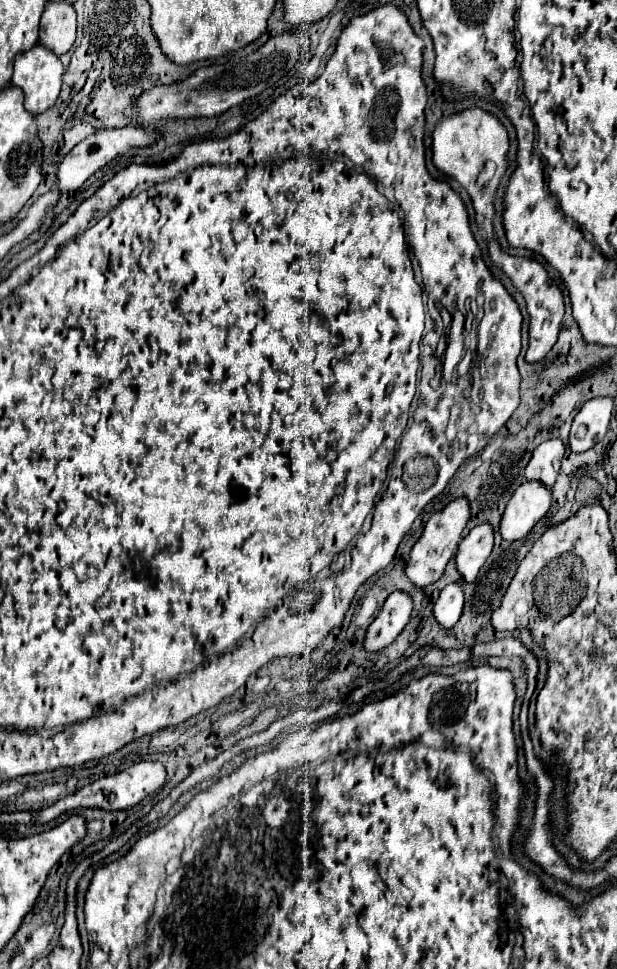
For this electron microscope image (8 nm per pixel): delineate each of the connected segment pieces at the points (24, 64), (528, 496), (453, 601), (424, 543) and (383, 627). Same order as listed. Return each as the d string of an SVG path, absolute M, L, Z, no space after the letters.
M37 44L15 58L11 84L23 90L25 110L37 116L55 104L61 90L61 76L63 64L59 56Z
M523 480L505 508L499 528L503 540L513 542L525 538L533 530L533 526L549 512L549 508L551 488L541 480Z
M451 582L447 584L441 594L439 600L435 602L435 618L443 628L453 628L463 612L463 604L465 604L465 584L463 582Z
M455 498L443 510L435 512L429 518L429 522L423 528L421 538L415 542L415 546L411 550L411 556L407 560L407 576L415 586L425 588L425 586L433 584L435 580L439 580L439 576L443 574L447 562L451 560L451 556L455 554L455 550L461 542L461 534L463 534L467 522L469 522L469 516L471 516L469 500L467 498Z
M395 590L393 594L389 594L381 612L377 614L377 618L373 620L373 624L367 630L365 648L381 650L381 648L389 646L401 634L401 630L407 626L411 612L413 612L413 598L409 592Z

